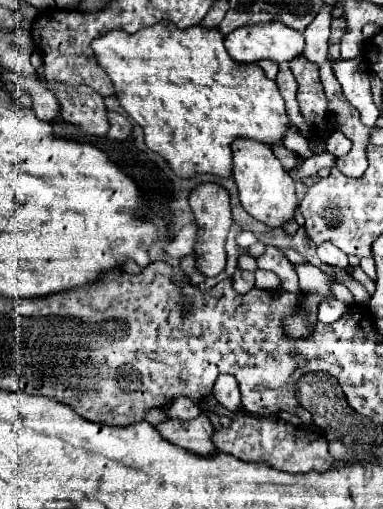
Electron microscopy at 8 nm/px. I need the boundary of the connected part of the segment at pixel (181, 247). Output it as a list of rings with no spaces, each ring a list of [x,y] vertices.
[[[190,223],[182,231],[178,231],[172,239],[172,243],[166,247],[166,253],[172,257],[186,257],[194,253],[196,245],[196,235],[198,235],[198,225]]]

